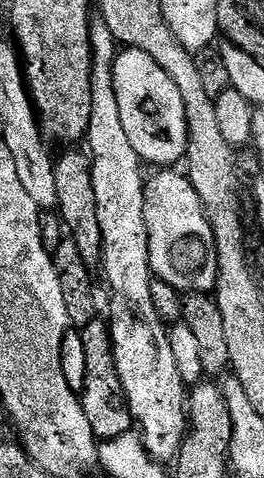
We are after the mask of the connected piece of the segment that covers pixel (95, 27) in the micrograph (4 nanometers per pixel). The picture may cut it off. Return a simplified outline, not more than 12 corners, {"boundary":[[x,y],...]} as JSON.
{"boundary":[[98,16],[92,188],[108,325],[155,459],[188,432],[188,388],[152,303],[144,163],[120,121],[120,44]]}

